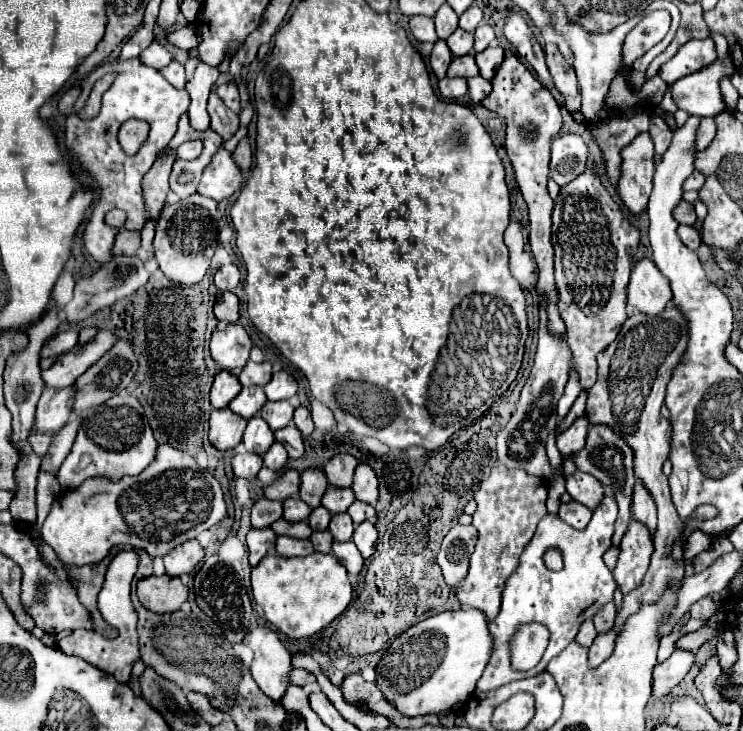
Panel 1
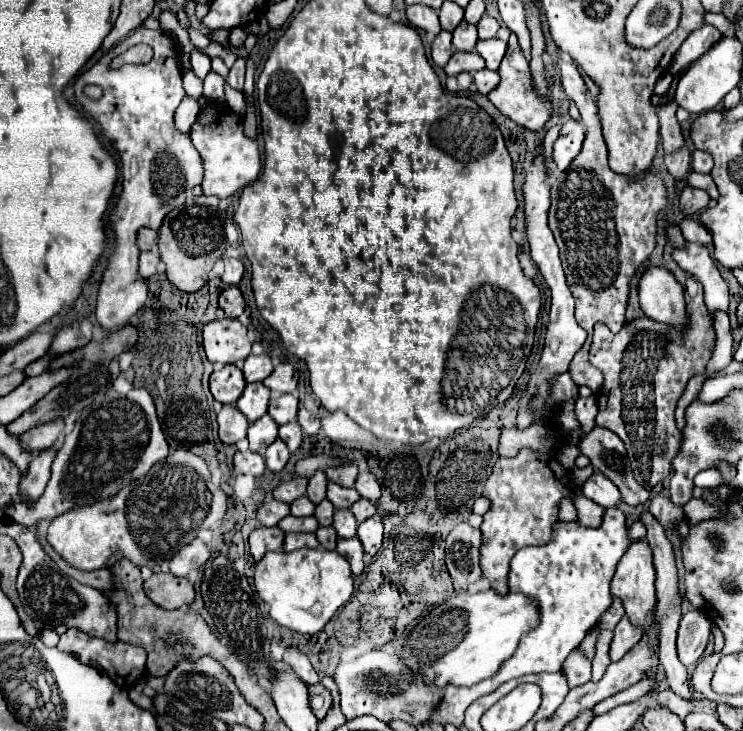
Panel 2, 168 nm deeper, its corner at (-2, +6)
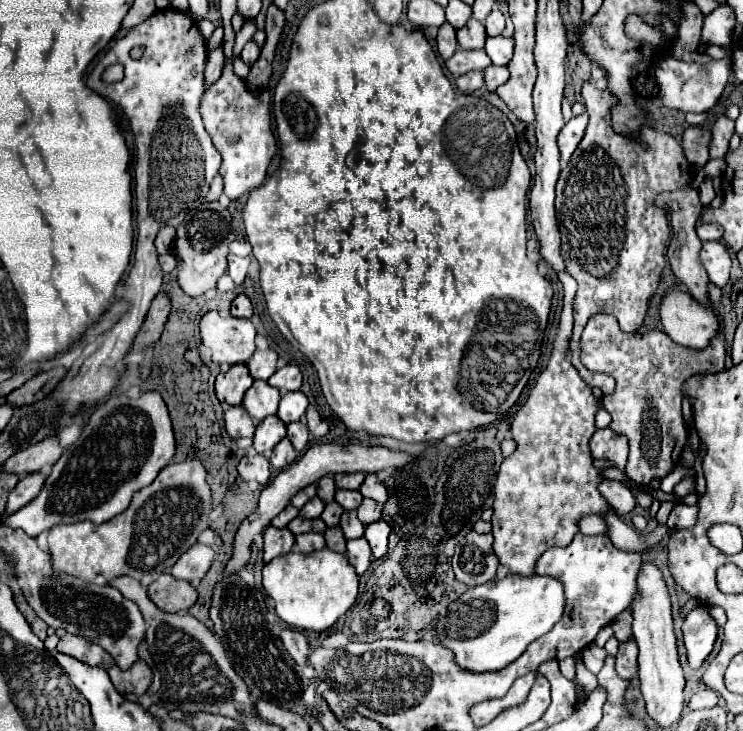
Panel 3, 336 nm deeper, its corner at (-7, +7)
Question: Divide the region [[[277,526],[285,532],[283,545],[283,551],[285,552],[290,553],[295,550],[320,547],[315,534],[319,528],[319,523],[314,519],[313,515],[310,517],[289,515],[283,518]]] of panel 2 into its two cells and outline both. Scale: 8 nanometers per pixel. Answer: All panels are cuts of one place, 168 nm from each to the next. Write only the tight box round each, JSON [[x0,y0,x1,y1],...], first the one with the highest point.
[[277,515,319,533],[283,533,320,552]]

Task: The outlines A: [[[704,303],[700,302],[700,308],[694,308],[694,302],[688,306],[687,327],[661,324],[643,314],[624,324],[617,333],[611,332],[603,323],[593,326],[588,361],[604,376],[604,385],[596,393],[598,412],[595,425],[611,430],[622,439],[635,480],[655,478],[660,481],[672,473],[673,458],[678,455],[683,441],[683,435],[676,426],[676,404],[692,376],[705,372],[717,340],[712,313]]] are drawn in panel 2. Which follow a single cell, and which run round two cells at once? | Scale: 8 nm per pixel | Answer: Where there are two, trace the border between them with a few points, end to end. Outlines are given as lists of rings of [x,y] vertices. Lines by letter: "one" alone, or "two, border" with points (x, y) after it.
A: one

